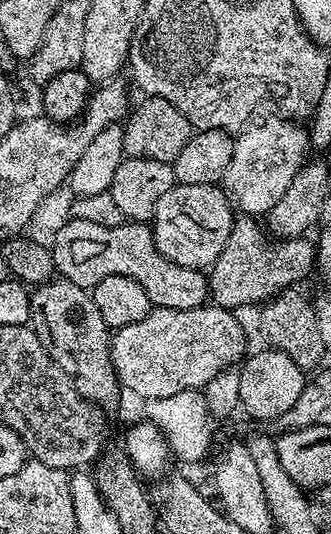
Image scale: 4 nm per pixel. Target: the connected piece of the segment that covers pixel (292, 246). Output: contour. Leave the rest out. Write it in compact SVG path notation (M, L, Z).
M242 216L237 219L228 236L228 244L224 244L224 252L214 261L213 266L208 270L208 281L210 284L209 301L216 306L223 306L225 310L241 311L241 306L254 306L265 304L270 299L276 297L284 290L288 290L299 285L301 278L306 278L315 269L315 243L313 241L305 242L305 237L284 238L271 241L271 246L262 239L264 230L261 225L258 226L253 217Z

